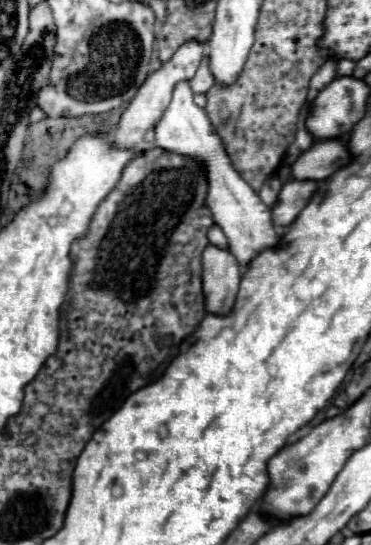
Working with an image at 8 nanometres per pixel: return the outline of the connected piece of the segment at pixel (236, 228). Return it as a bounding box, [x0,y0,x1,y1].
[156,81,280,265]

